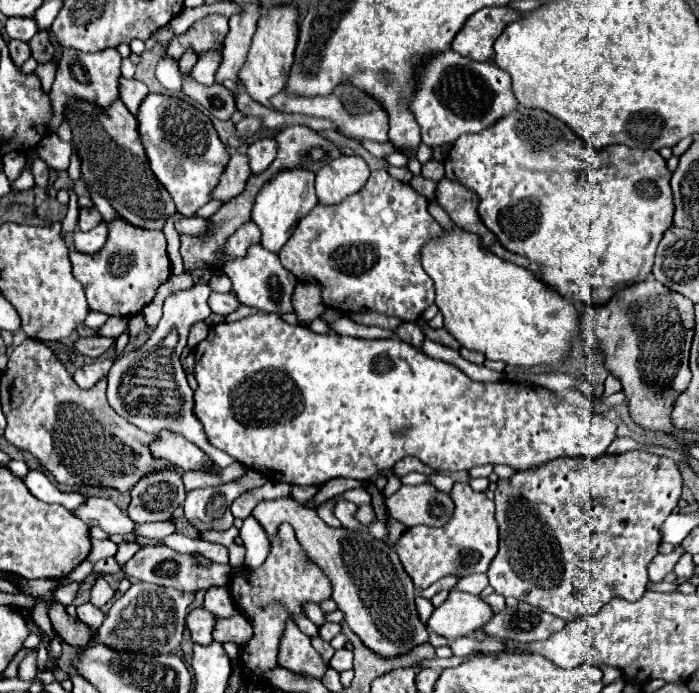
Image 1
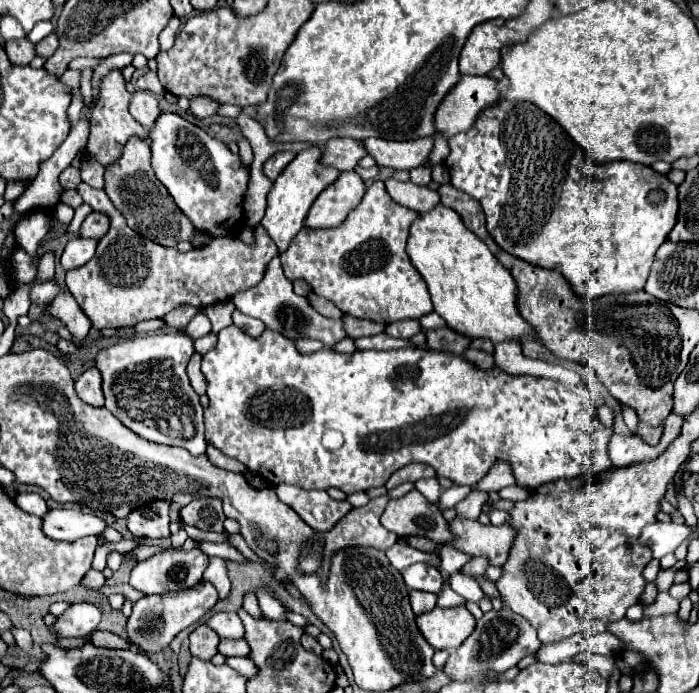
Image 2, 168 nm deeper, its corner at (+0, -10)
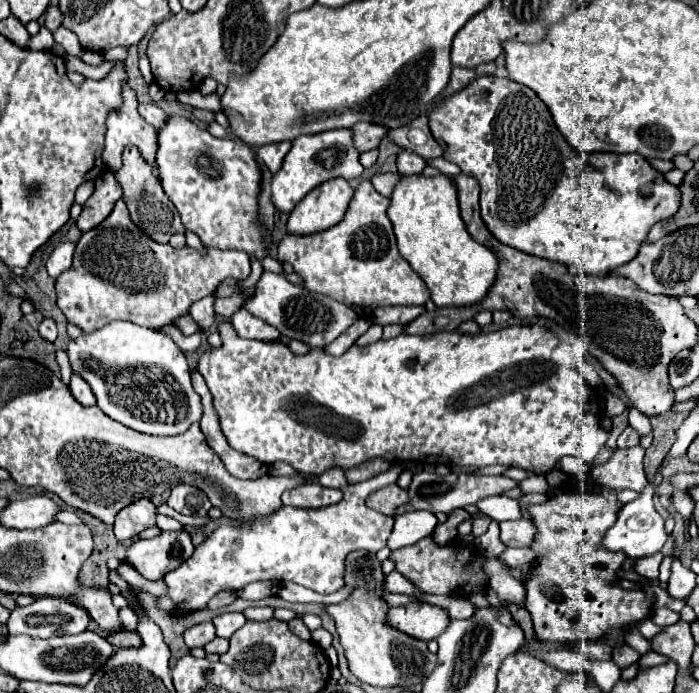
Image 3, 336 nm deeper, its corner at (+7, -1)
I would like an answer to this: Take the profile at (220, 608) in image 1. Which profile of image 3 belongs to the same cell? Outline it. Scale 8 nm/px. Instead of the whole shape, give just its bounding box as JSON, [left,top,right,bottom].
[213,612,247,638]

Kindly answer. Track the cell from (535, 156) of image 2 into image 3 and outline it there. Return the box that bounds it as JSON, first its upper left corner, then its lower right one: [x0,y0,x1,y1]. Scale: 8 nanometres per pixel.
[429,76,679,276]

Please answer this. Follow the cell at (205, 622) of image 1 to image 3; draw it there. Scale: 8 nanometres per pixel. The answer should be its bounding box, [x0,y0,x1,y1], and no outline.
[183,622,215,648]

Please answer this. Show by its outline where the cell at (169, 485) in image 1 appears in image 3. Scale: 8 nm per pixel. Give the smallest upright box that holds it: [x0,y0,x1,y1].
[115,498,157,540]

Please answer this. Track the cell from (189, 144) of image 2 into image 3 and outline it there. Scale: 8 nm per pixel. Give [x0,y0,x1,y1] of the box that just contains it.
[157,114,265,260]

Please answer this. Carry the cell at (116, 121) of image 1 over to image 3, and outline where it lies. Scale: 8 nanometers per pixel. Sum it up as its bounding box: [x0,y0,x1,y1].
[113,146,185,242]

